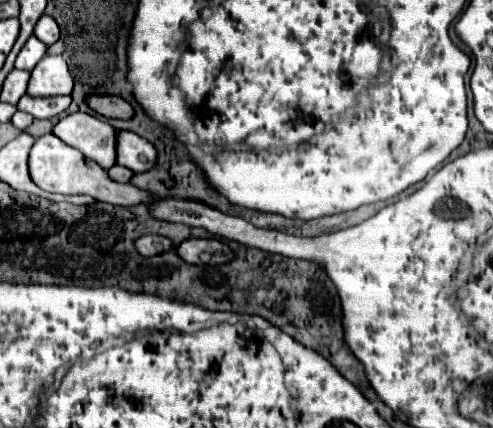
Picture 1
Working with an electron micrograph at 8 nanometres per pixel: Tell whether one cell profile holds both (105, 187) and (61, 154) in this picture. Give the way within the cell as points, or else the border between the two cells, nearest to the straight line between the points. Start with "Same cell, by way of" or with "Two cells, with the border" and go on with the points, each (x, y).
Same cell, by way of (81, 174)

